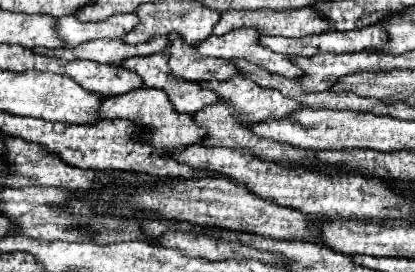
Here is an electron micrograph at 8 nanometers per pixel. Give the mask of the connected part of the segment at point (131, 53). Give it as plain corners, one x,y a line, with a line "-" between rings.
168,37
152,39
150,43
140,43
140,45
128,45
122,39
96,39
90,43
82,43
78,47
68,47
68,49
34,49
38,55
50,55
58,59
88,59
96,63
110,63
110,65
120,65
122,61
130,57
146,57
154,53
166,51
170,45

